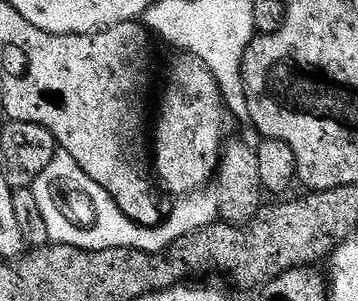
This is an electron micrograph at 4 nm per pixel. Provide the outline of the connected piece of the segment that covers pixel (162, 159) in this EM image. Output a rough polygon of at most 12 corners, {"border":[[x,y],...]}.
{"border":[[176,55],[152,161],[172,193],[220,166],[226,108],[214,75]]}

